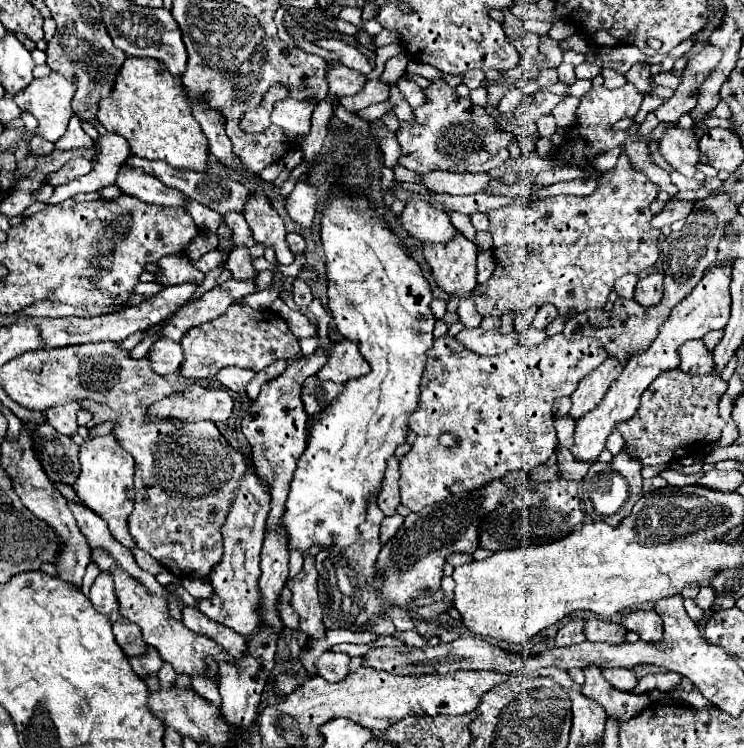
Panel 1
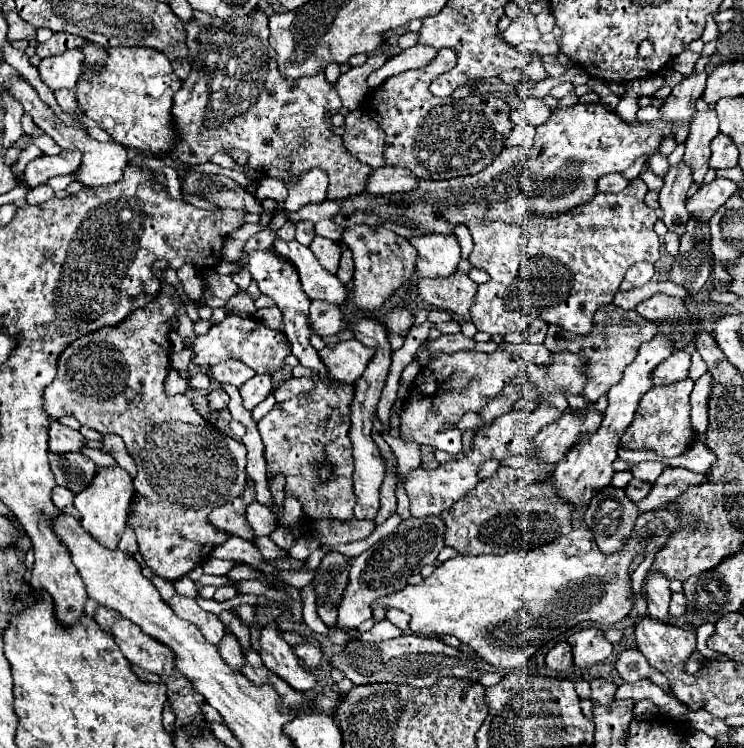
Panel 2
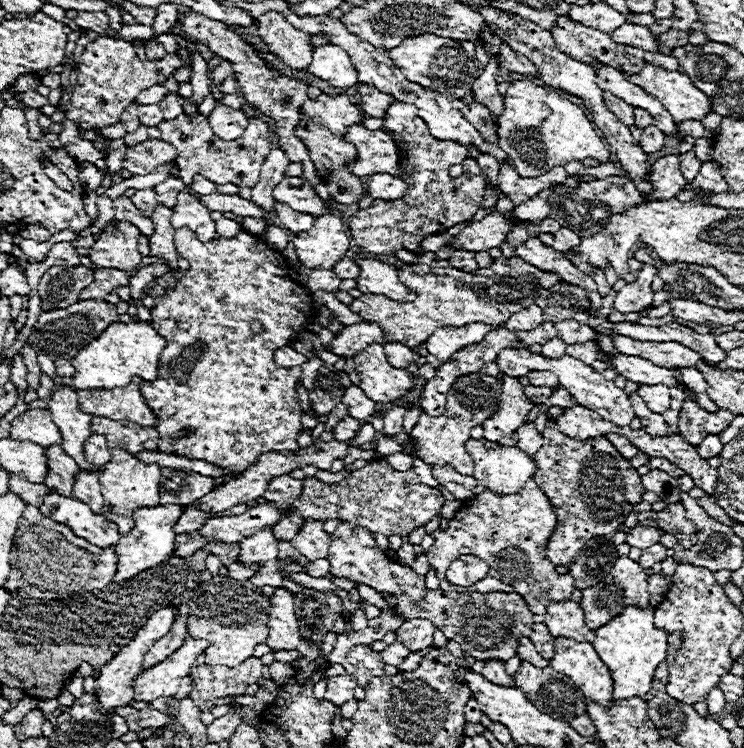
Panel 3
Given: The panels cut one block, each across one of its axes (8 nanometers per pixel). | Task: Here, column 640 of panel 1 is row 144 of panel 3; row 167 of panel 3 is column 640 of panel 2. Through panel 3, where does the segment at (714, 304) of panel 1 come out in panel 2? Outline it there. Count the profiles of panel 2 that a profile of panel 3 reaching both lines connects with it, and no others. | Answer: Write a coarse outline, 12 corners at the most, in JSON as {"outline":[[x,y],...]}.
{"outline":[[668,334],[640,346],[608,390],[600,428],[556,464],[552,486],[574,506],[610,484],[620,436],[652,370],[676,350]]}

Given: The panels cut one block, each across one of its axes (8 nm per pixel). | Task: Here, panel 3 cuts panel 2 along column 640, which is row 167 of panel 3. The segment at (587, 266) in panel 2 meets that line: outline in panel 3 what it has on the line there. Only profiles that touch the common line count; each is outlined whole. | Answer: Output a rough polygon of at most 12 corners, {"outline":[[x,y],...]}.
{"outline":[[204,116],[158,125],[178,150],[180,176],[252,188],[272,150],[268,124],[252,118],[236,140]]}

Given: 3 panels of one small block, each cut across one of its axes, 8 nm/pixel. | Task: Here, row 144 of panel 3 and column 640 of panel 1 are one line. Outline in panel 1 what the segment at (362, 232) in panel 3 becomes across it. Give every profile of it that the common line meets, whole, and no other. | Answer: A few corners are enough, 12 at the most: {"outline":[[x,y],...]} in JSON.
{"outline":[[660,374],[616,430],[644,466],[698,456],[726,426],[718,376]]}

